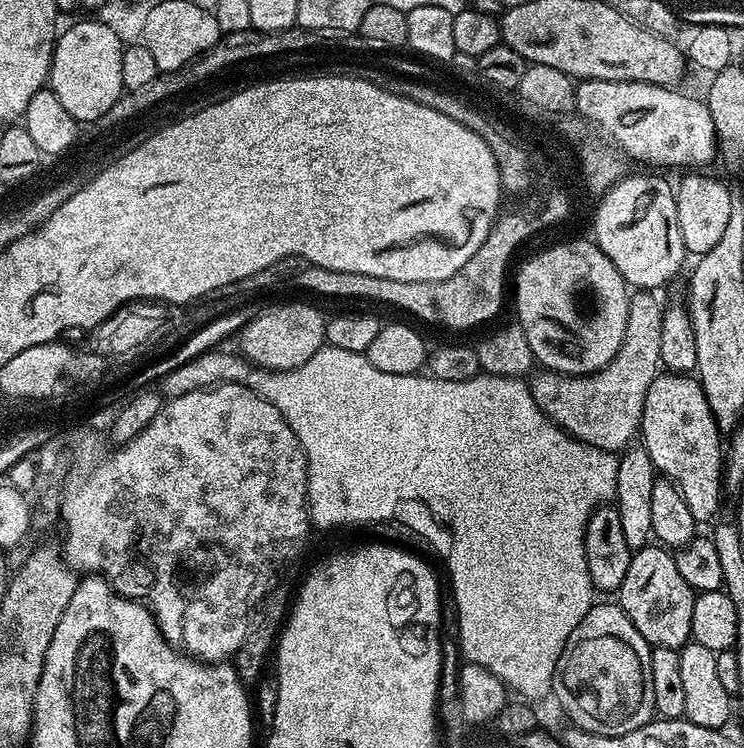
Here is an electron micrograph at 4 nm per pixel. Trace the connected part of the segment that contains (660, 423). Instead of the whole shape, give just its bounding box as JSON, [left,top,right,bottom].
[638,371,725,522]

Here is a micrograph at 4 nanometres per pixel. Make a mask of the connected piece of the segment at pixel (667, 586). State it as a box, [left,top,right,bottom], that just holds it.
[618,547,697,650]

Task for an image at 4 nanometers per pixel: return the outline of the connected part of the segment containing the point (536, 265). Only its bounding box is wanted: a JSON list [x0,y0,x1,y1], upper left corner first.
[516,240,630,376]

